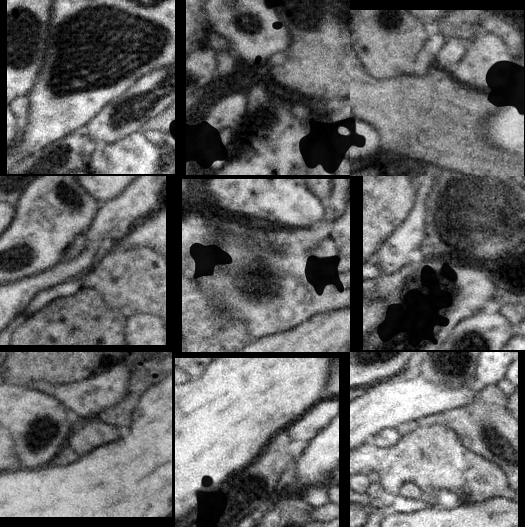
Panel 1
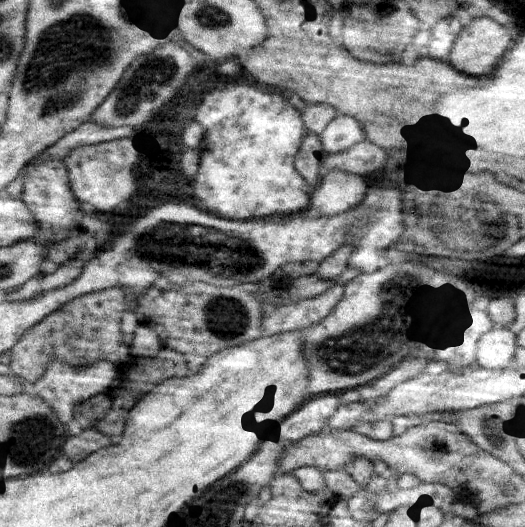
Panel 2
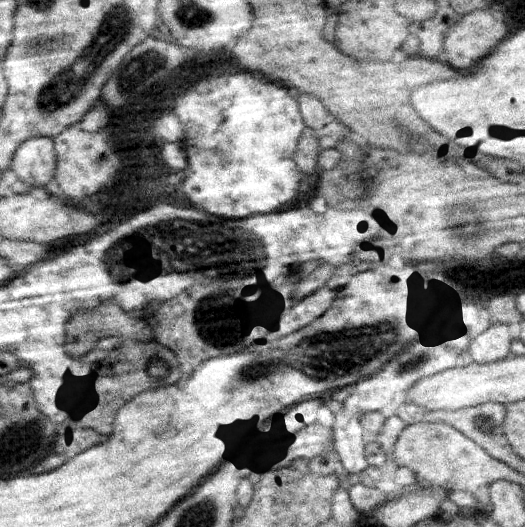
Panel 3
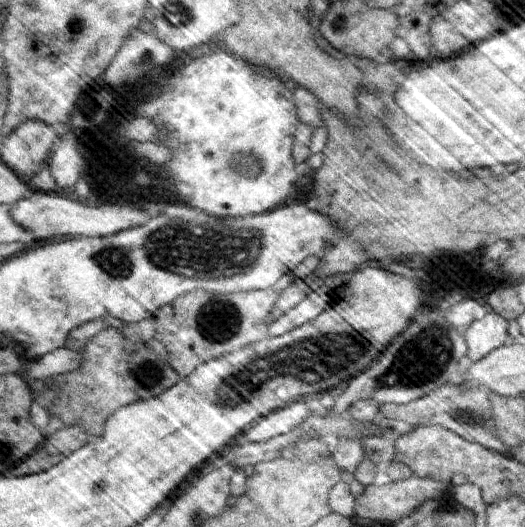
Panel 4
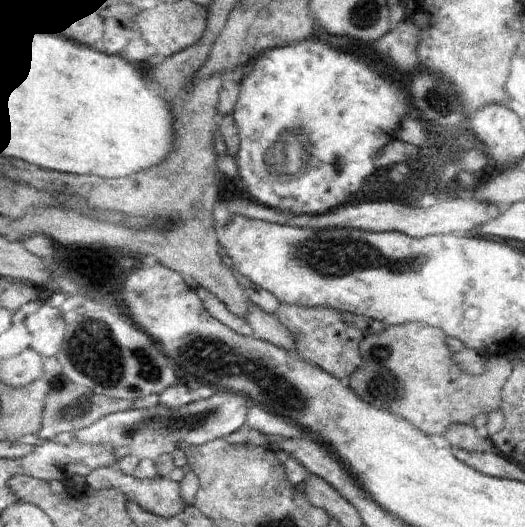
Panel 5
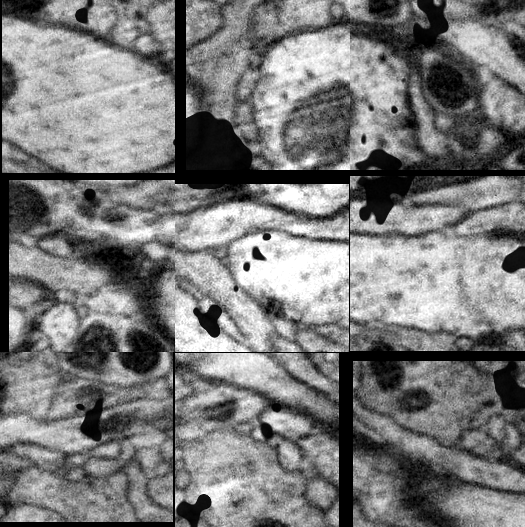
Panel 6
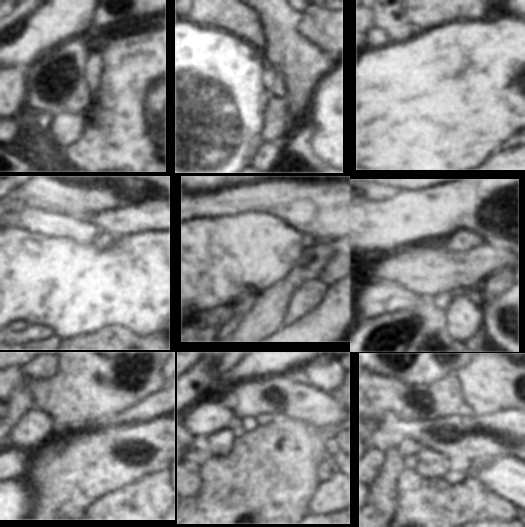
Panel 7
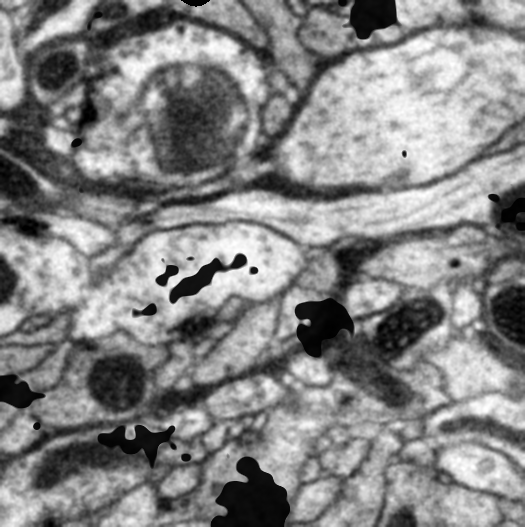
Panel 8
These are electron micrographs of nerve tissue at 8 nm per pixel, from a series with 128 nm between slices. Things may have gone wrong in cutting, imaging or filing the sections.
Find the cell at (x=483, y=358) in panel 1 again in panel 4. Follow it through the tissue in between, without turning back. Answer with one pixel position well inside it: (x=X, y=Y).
(x=488, y=334)

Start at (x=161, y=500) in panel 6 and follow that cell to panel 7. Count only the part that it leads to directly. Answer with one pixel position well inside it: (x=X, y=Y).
(x=335, y=496)

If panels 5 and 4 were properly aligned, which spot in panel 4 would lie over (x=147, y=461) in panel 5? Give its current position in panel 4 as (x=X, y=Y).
(x=377, y=461)

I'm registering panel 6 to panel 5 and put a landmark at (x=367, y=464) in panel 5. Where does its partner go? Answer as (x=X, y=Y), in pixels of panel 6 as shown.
(x=370, y=473)

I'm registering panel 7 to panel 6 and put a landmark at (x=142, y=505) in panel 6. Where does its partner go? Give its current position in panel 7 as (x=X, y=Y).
(x=387, y=511)

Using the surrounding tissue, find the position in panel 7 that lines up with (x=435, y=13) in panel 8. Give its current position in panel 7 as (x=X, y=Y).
(x=441, y=7)

